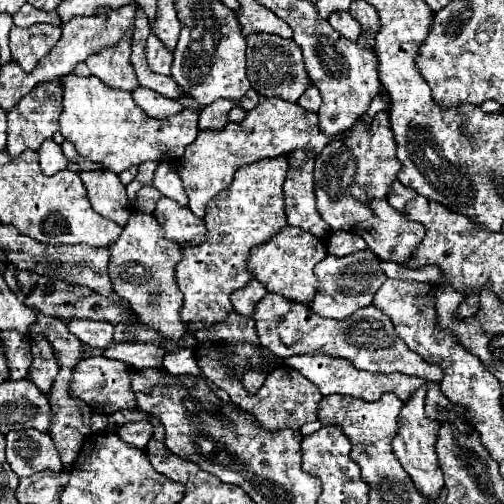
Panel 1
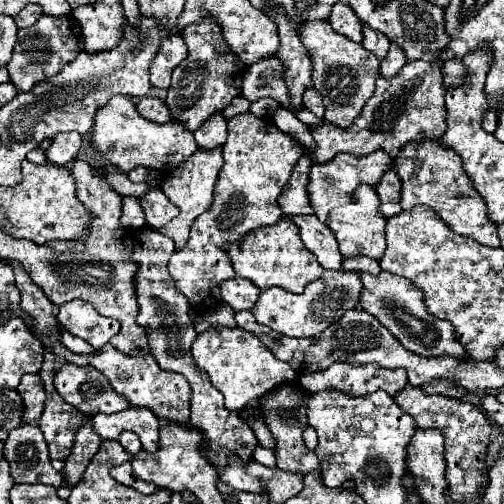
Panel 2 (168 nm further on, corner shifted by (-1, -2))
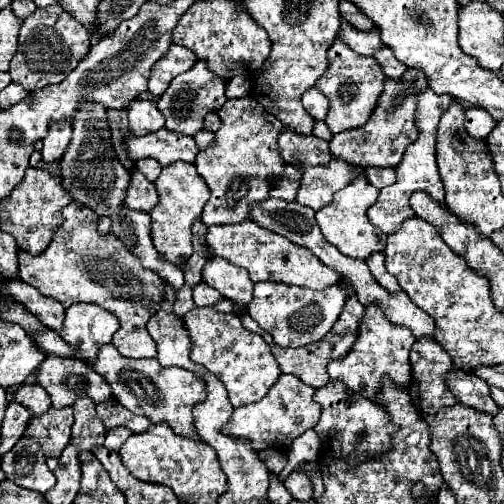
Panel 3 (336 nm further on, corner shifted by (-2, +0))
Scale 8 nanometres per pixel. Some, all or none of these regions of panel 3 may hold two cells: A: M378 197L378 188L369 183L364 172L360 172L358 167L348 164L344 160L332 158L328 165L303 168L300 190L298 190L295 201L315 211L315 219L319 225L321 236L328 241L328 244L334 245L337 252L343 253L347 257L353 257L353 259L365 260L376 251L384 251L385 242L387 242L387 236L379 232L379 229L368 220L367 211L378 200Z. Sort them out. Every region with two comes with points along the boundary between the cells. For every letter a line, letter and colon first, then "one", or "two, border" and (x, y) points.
A: two, border (360, 173), (340, 188), (327, 204), (315, 211)

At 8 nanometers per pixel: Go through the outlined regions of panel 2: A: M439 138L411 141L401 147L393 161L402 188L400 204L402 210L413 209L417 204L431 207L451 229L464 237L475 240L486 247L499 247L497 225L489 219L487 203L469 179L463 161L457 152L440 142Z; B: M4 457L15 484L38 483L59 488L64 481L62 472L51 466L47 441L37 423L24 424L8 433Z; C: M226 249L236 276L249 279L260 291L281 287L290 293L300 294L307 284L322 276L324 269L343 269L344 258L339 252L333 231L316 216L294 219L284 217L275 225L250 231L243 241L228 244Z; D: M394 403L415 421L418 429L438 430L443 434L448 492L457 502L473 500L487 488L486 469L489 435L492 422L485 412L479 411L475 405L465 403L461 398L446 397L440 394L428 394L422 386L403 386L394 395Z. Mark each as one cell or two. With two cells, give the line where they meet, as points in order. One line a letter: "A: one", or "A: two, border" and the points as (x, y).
A: one
B: one
C: two, border (293, 219), (299, 230), (303, 245), (324, 268)
D: one

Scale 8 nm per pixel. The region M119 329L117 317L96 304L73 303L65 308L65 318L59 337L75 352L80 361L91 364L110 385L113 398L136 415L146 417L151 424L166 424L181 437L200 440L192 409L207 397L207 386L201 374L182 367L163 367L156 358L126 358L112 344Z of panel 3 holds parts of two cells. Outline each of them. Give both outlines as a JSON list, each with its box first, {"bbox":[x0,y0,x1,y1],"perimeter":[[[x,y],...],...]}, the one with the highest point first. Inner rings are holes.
[{"bbox":[59,303,119,361],"perimeter":[[[73,303],[65,308],[65,318],[59,337],[75,352],[80,361],[96,361],[101,348],[112,344],[119,329],[117,317],[96,304]]]},{"bbox":[92,344,207,440],"perimeter":[[[114,344],[100,349],[92,368],[110,385],[113,398],[136,415],[146,417],[151,424],[166,424],[181,437],[200,440],[192,409],[207,397],[207,386],[201,374],[182,367],[163,367],[156,358],[126,358]]]}]

